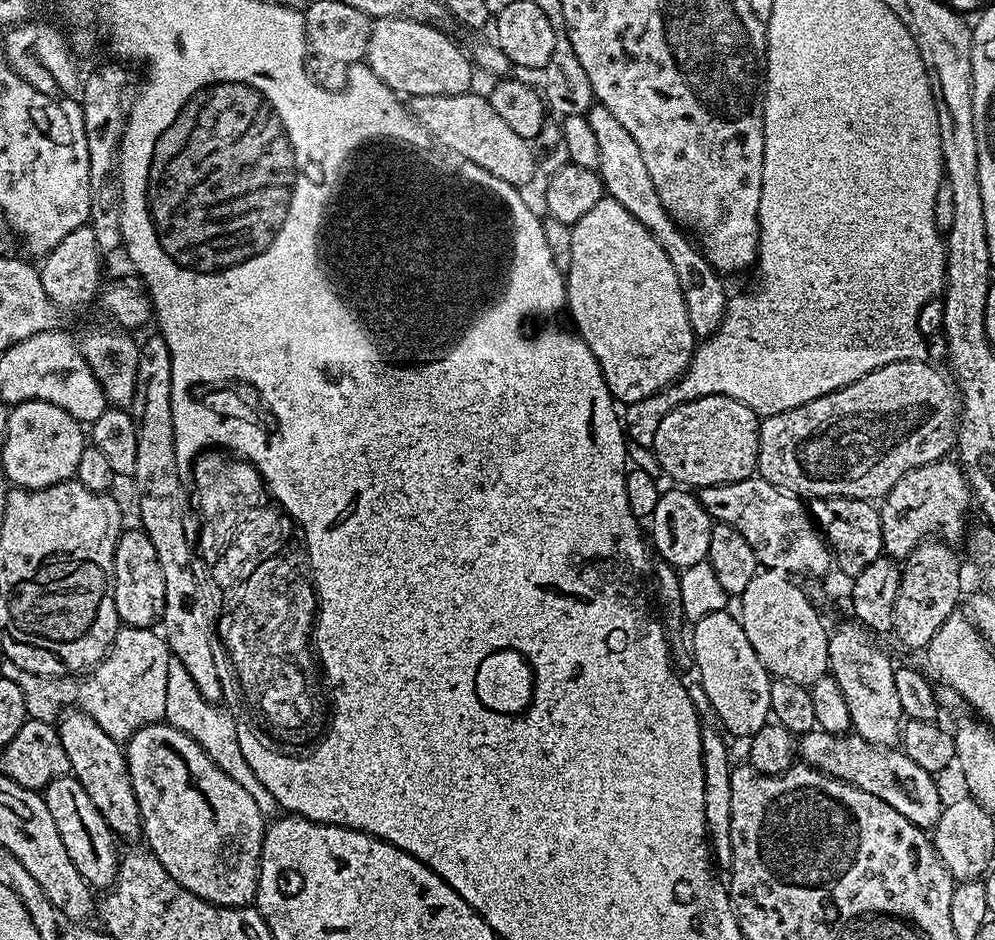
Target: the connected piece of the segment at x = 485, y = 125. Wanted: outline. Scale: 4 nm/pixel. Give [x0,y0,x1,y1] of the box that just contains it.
[408,90,538,190]

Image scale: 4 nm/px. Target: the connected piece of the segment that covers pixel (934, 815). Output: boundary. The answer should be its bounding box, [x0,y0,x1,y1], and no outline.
[798,730,942,830]

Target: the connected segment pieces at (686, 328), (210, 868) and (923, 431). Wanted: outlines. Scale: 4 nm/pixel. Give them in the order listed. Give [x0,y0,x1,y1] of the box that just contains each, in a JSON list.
[[566,198,698,406],[126,722,266,908],[756,360,961,502]]

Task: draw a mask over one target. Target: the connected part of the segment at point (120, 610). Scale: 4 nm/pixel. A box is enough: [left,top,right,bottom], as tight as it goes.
[114,530,166,628]

